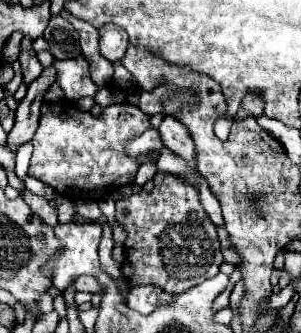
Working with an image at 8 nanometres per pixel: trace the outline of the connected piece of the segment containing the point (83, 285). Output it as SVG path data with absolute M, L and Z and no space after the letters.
M81 275L73 287L77 291L89 291L89 293L99 293L99 287L95 287L95 279L91 279L91 275Z

